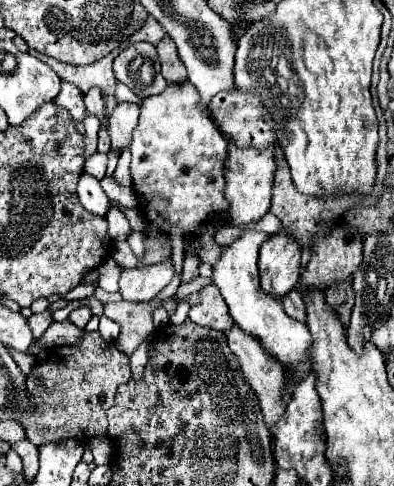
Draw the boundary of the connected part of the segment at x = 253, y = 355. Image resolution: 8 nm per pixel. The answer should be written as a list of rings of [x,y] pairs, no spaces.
[[[234,324],[232,328],[228,328],[224,332],[226,340],[228,340],[228,346],[230,350],[236,354],[240,366],[242,366],[242,372],[246,376],[246,380],[250,382],[250,386],[254,388],[254,392],[258,394],[260,398],[260,408],[262,408],[262,414],[264,414],[264,422],[268,428],[272,428],[272,424],[284,414],[284,406],[282,406],[282,398],[280,398],[280,388],[284,384],[284,376],[282,376],[282,364],[276,362],[276,358],[272,358],[272,354],[260,344],[260,340],[252,334],[246,334],[238,324]]]

